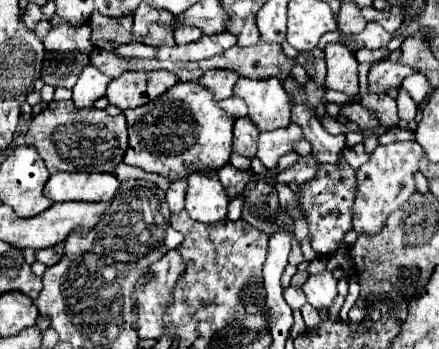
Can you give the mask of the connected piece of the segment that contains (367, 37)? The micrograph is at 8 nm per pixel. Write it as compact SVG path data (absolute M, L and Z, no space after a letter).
M367 23L367 27L361 31L361 33L355 33L355 35L345 35L341 33L341 39L345 43L361 43L365 49L379 49L379 47L385 47L387 41L391 41L393 33L387 33L379 23Z

